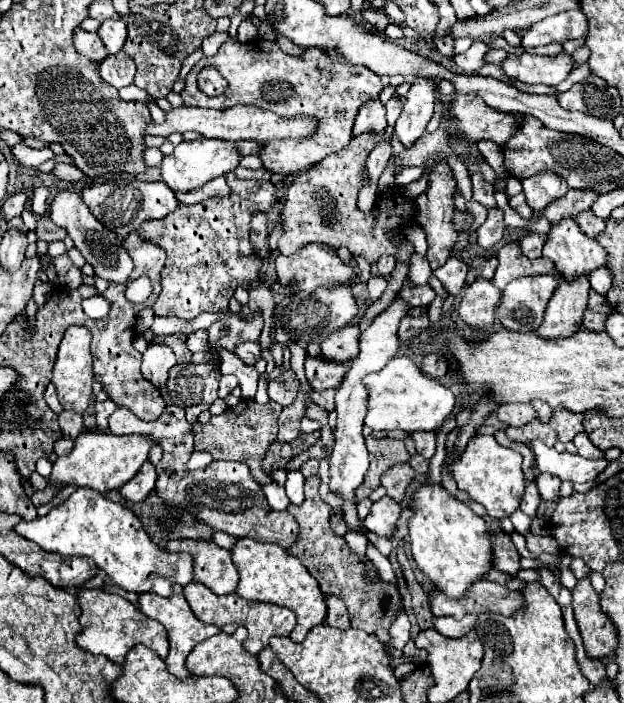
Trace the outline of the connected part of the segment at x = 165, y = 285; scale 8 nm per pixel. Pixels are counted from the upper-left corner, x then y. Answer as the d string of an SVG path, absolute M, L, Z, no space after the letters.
M234 172L228 174L228 186L232 188L230 198L210 198L200 202L198 206L178 206L172 214L162 220L144 222L138 230L142 240L158 244L166 250L166 266L162 270L162 292L156 300L154 314L156 316L176 316L182 320L194 320L202 312L220 312L228 308L228 300L232 298L238 286L248 286L260 274L262 262L252 252L252 244L248 238L250 218L256 212L268 212L276 202L274 184L258 182L258 180L242 180L236 178Z

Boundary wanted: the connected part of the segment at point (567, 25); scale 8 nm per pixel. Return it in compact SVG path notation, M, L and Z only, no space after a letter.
M580 8L560 12L556 16L544 18L542 22L536 22L530 26L528 34L522 38L524 48L532 46L544 46L550 42L566 42L584 36L588 30L588 18L582 14Z

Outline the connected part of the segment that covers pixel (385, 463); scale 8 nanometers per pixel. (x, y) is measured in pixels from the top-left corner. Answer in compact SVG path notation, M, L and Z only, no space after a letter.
M366 436L366 446L370 452L370 468L362 486L358 486L358 498L370 496L370 492L380 486L380 478L386 470L390 470L390 466L410 460L410 454L402 440L378 440L374 436Z

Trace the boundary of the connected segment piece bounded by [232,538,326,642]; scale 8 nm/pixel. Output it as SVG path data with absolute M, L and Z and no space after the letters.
M242 538L232 548L232 560L240 572L240 582L236 588L236 594L246 600L258 600L258 602L272 602L278 606L286 606L296 612L298 624L290 634L290 640L302 642L306 634L314 628L324 624L326 620L326 602L324 594L318 588L318 582L312 578L312 574L298 562L298 558L290 556L284 548L276 544L262 544L250 538Z

